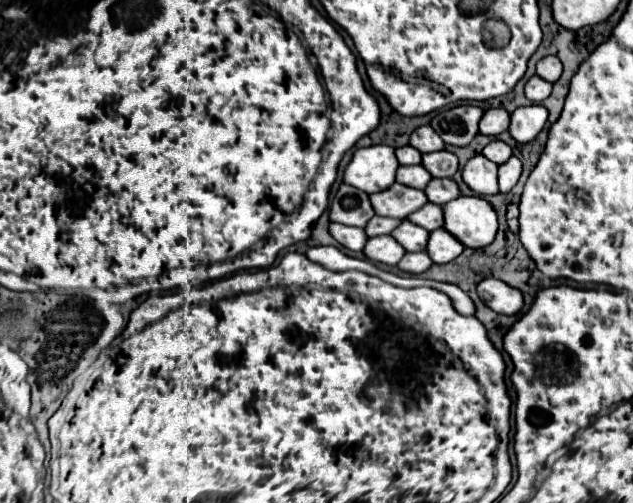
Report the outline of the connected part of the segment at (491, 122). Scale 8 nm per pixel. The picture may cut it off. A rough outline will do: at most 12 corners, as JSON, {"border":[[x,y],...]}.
{"border":[[488,109],[480,119],[480,133],[500,135],[508,131],[510,113]]}

